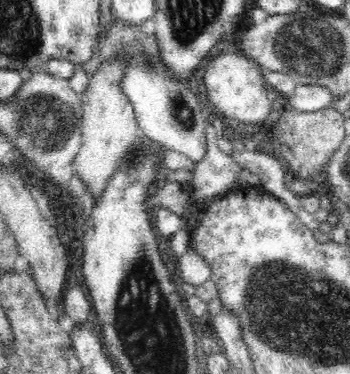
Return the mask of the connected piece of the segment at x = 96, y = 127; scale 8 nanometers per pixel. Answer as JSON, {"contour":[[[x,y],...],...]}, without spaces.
{"contour":[[[115,55],[113,59],[106,59],[95,75],[89,78],[89,85],[82,94],[84,103],[84,113],[82,117],[82,145],[79,149],[74,166],[79,177],[85,186],[90,186],[89,199],[91,204],[97,205],[98,194],[105,189],[106,182],[109,181],[110,175],[117,169],[118,162],[122,160],[123,155],[131,149],[135,141],[140,139],[141,130],[136,122],[137,116],[134,113],[132,102],[129,101],[128,95],[122,90],[124,77],[127,76],[128,65],[131,55]]]}

